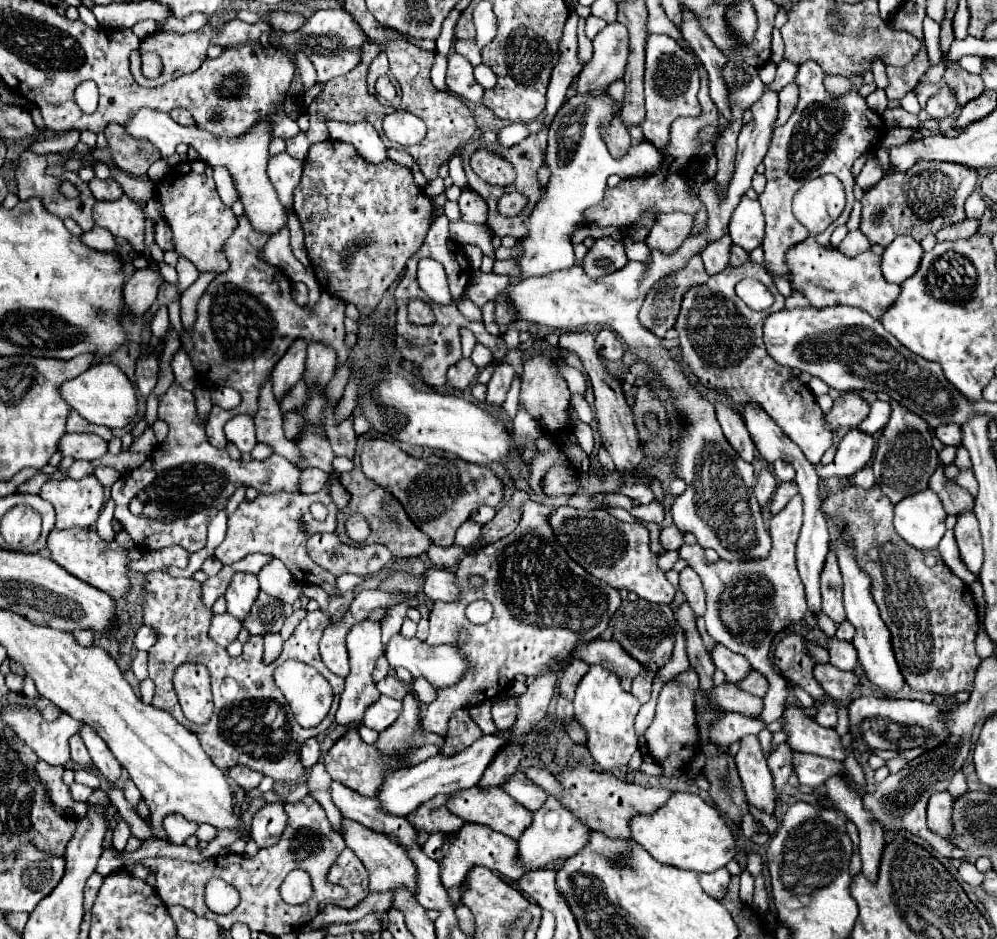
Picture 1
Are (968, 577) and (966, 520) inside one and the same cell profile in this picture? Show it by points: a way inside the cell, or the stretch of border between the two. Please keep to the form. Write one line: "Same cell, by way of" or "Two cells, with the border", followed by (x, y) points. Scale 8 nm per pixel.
Two cells, with the border (954, 529), (962, 562), (977, 577)

